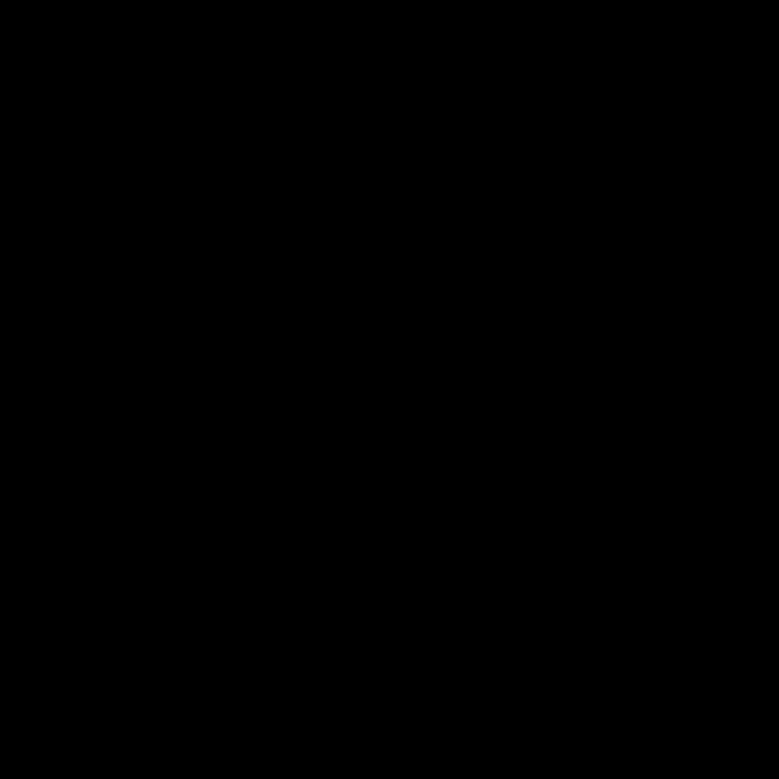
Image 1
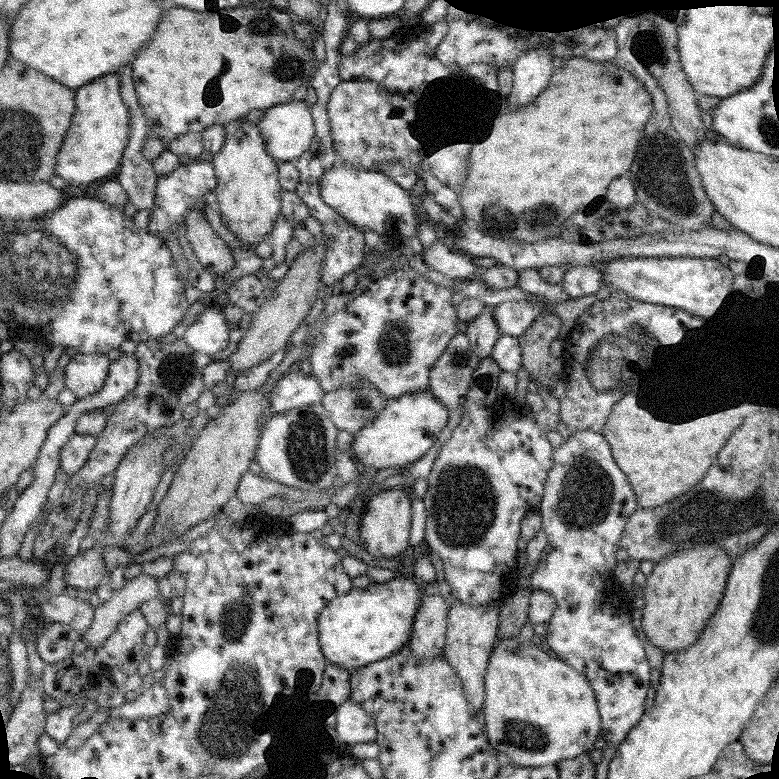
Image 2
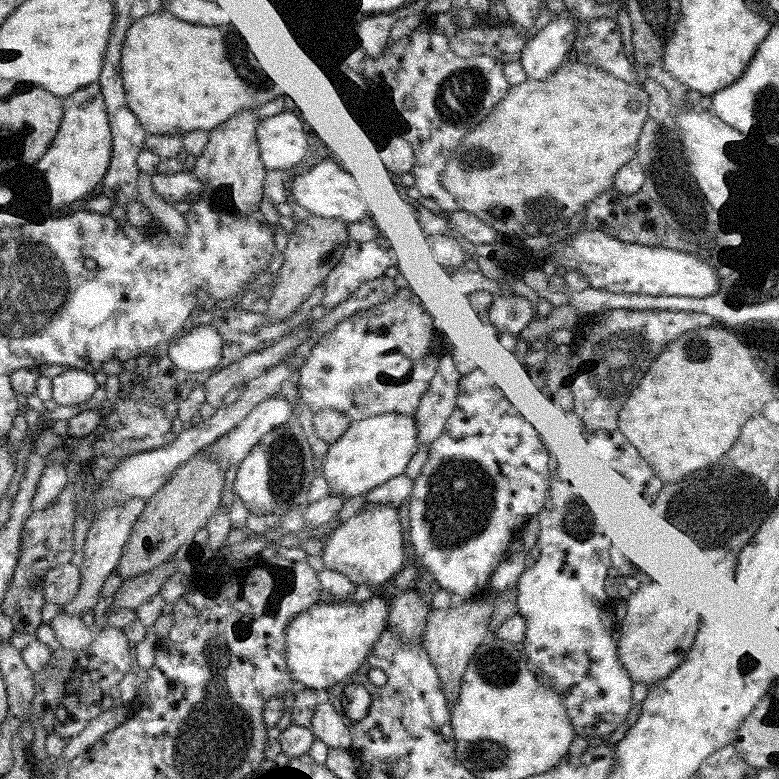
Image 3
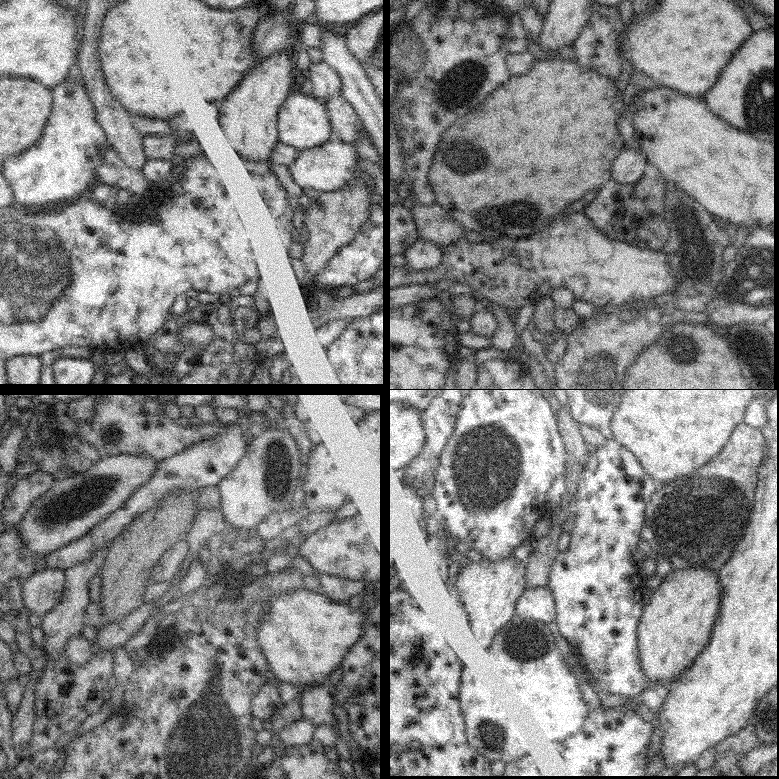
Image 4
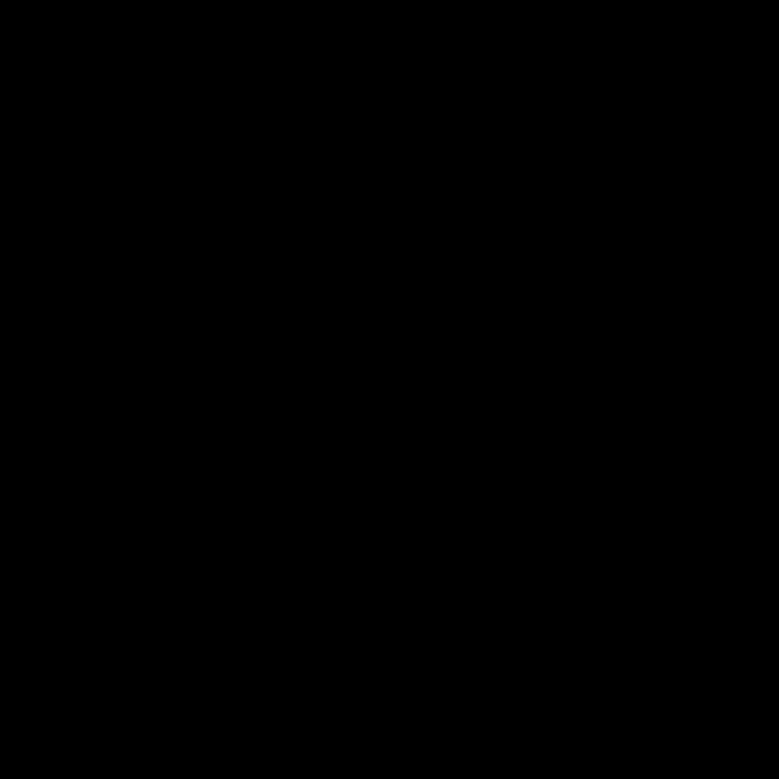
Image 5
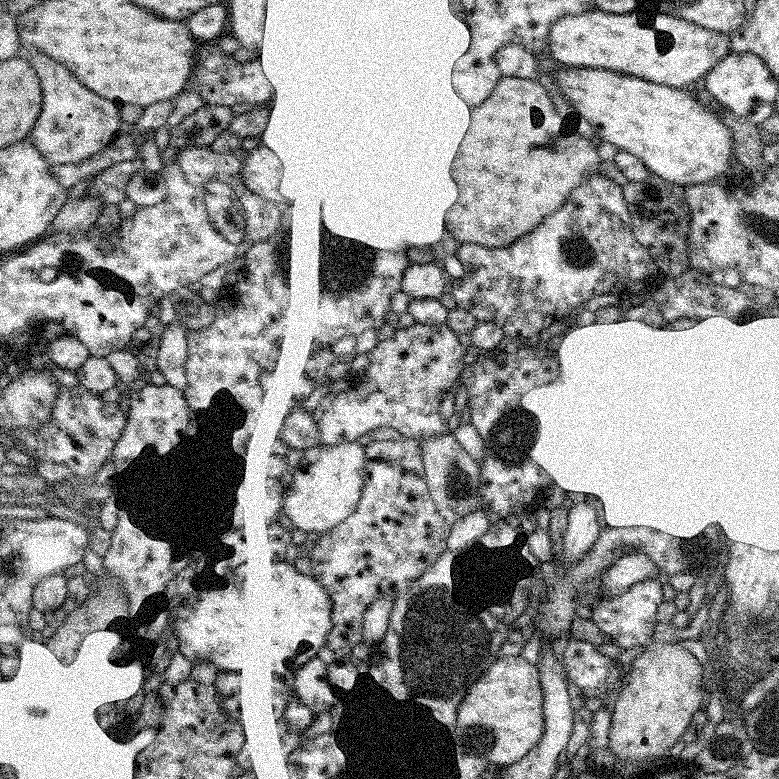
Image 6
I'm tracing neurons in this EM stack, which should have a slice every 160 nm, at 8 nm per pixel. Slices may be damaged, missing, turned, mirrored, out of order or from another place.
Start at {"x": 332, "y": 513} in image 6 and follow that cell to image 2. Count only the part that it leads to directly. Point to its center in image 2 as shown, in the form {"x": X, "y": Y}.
{"x": 401, "y": 434}

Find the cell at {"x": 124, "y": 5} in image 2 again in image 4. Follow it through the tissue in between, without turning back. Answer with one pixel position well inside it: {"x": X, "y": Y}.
{"x": 32, "y": 37}

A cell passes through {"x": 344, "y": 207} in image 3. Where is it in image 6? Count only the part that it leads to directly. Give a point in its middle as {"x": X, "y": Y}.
{"x": 274, "y": 171}

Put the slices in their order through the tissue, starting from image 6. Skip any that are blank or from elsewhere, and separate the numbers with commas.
6, 4, 3, 2

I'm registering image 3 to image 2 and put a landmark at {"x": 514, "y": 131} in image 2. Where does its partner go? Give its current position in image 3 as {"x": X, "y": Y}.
{"x": 521, "y": 126}

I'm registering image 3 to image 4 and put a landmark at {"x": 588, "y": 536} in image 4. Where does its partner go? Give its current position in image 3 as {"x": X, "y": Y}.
{"x": 561, "y": 560}

